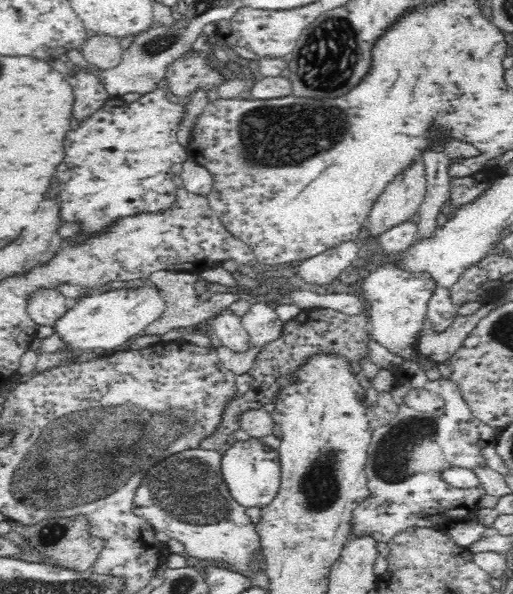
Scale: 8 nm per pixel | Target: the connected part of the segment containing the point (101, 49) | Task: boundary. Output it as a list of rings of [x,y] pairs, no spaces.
[[[91,34],[78,55],[83,57],[87,65],[103,72],[116,68],[123,56],[124,45],[120,38]]]

